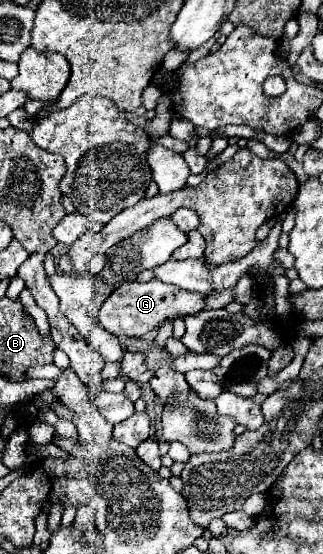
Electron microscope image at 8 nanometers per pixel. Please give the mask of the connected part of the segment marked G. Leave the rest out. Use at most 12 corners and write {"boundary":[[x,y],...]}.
{"boundary":[[157,278],[121,284],[101,306],[115,336],[195,314],[205,296]]}

